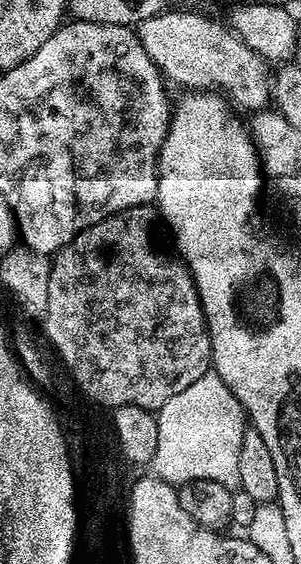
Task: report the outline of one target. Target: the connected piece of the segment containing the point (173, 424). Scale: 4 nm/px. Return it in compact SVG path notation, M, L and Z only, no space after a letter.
M214 370L197 378L197 382L193 382L193 386L188 386L186 390L181 390L181 394L173 394L173 398L169 398L169 402L165 402L165 406L158 409L157 415L158 448L150 467L158 479L172 486L182 486L191 480L212 480L221 482L229 489L234 489L240 483L239 459L245 433L245 410L239 405L239 399L232 394L226 382Z

